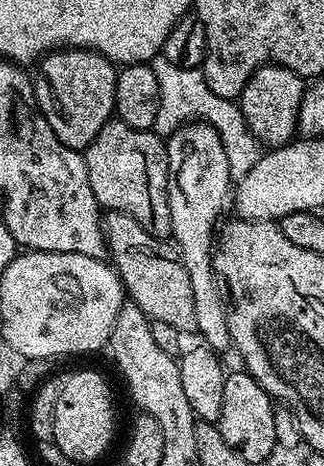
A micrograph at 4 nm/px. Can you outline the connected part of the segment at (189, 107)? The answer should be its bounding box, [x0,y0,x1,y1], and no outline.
[151,56,259,180]

